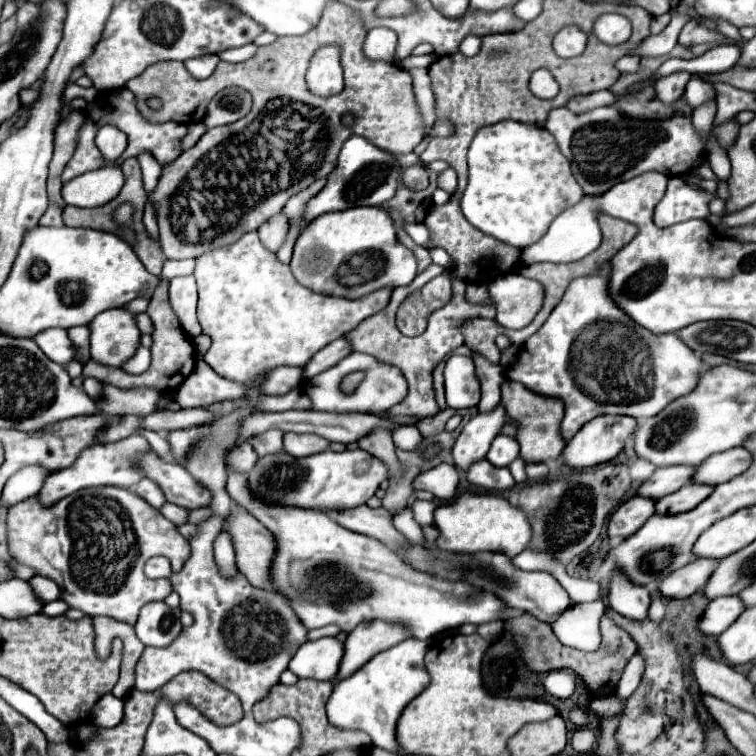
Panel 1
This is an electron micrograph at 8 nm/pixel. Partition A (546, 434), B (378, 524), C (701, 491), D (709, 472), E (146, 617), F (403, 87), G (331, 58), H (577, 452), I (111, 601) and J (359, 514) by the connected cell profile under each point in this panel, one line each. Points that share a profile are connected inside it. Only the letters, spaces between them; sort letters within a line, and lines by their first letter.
A
B J
C
D
E
F
G
H
I

